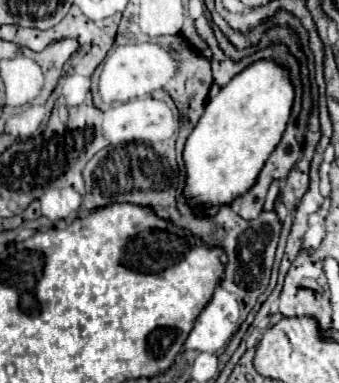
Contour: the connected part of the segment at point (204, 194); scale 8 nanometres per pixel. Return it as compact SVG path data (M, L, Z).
M258 59L244 71L234 75L230 83L208 101L204 115L190 133L184 147L186 187L184 195L192 205L204 203L208 215L214 215L220 205L232 203L238 195L248 191L268 155L274 151L286 129L294 105L294 87L288 67Z

